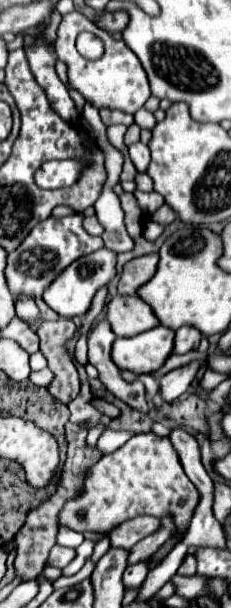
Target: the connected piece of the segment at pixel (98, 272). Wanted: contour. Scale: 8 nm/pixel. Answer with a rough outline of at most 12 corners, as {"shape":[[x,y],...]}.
{"shape":[[117,252],[73,262],[43,292],[59,316],[83,316],[117,274]]}

